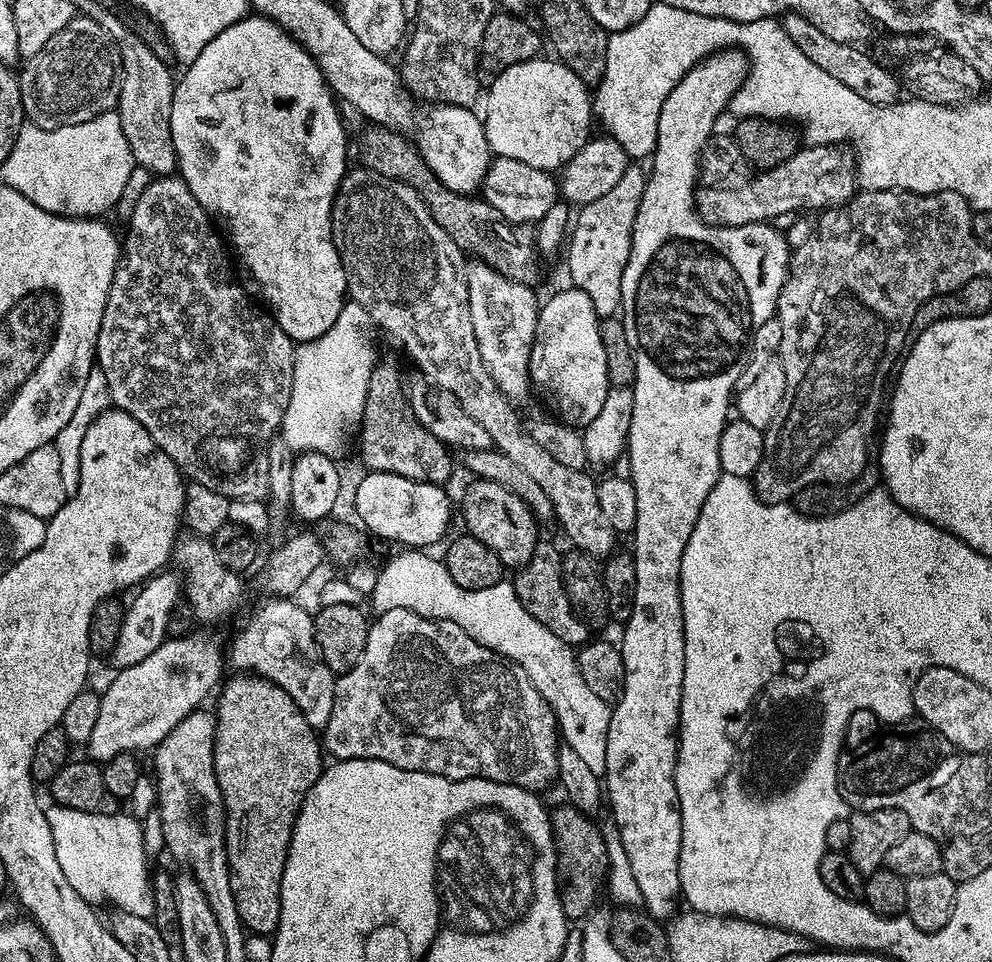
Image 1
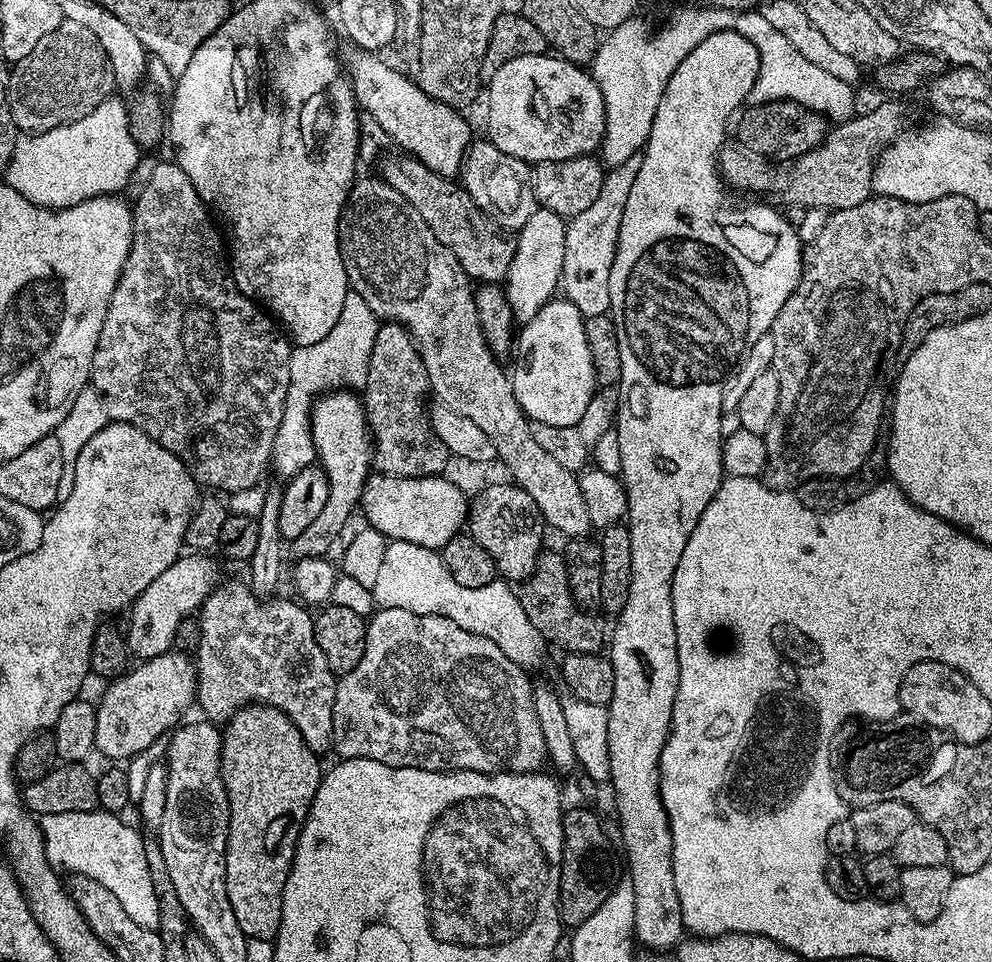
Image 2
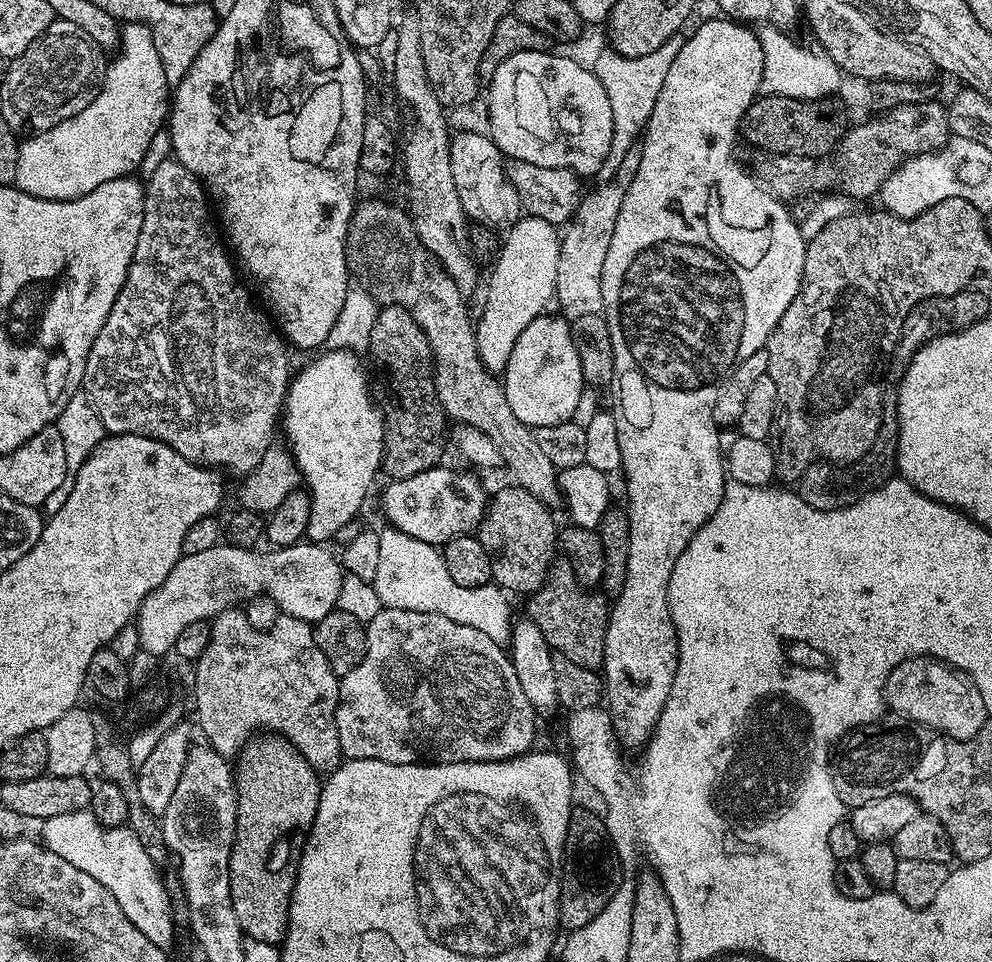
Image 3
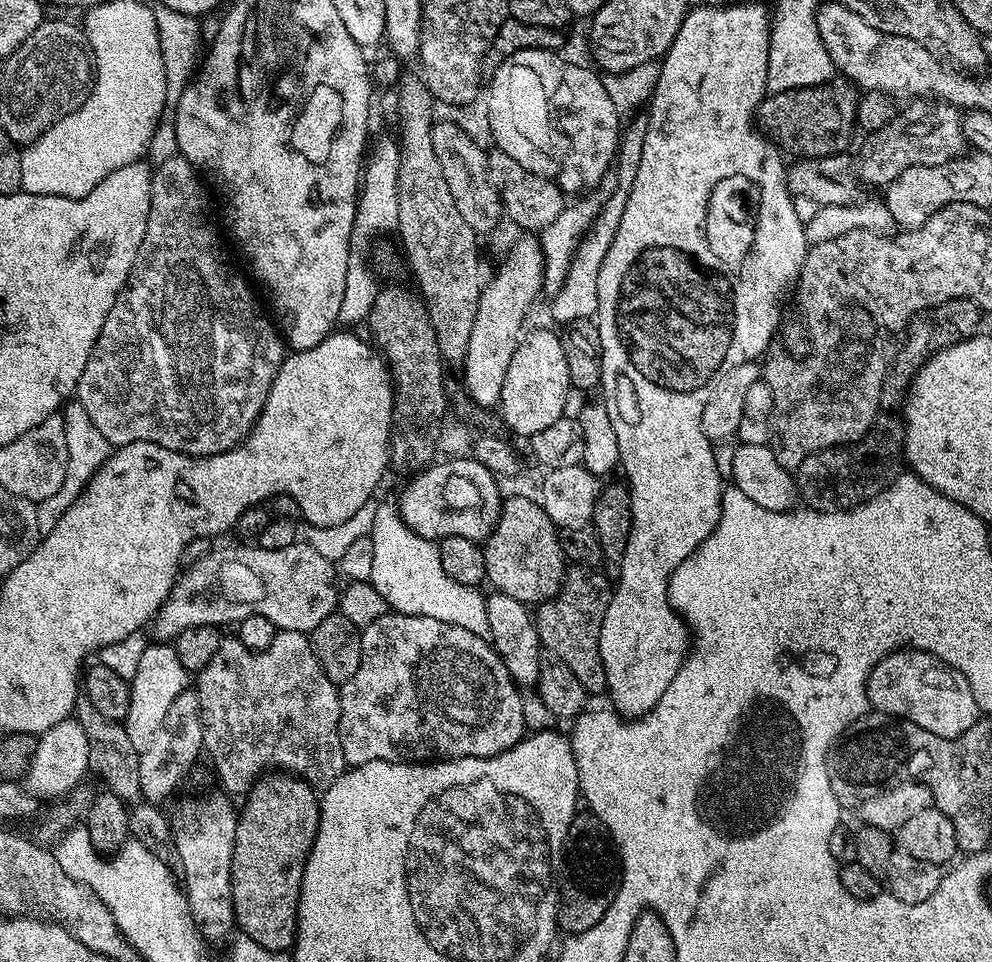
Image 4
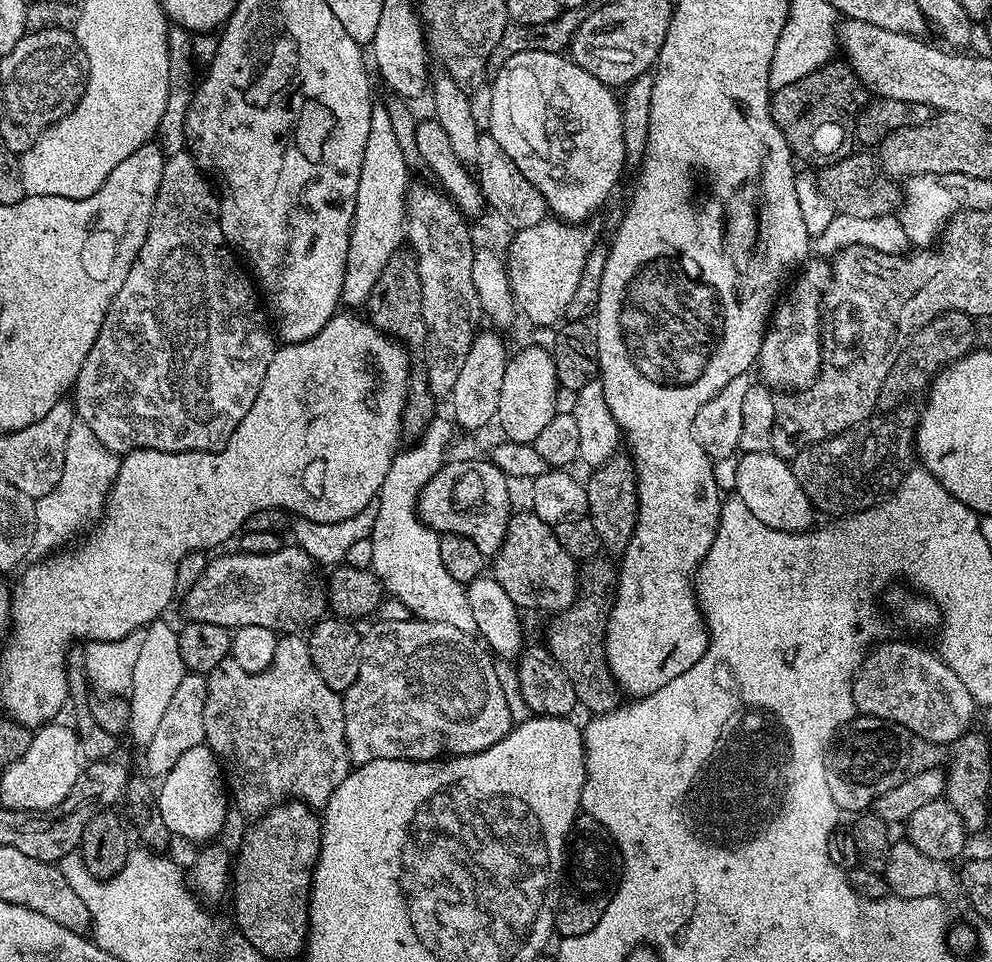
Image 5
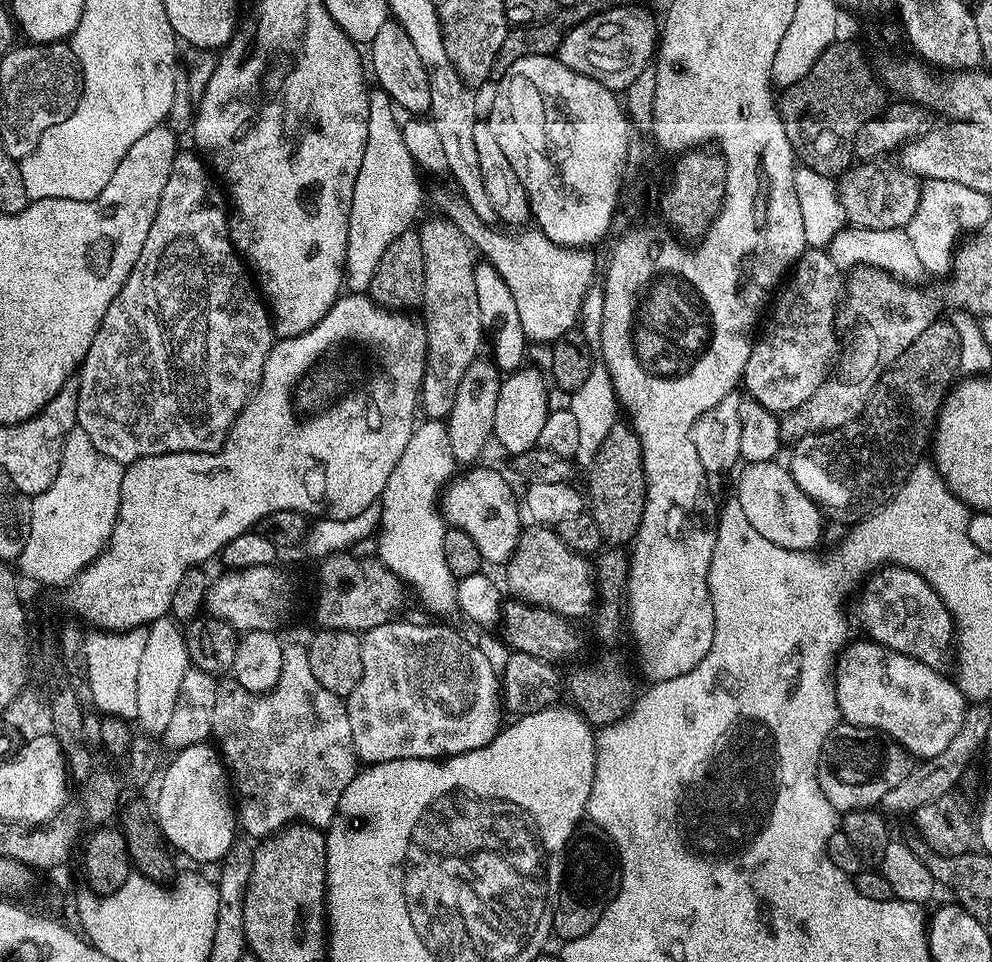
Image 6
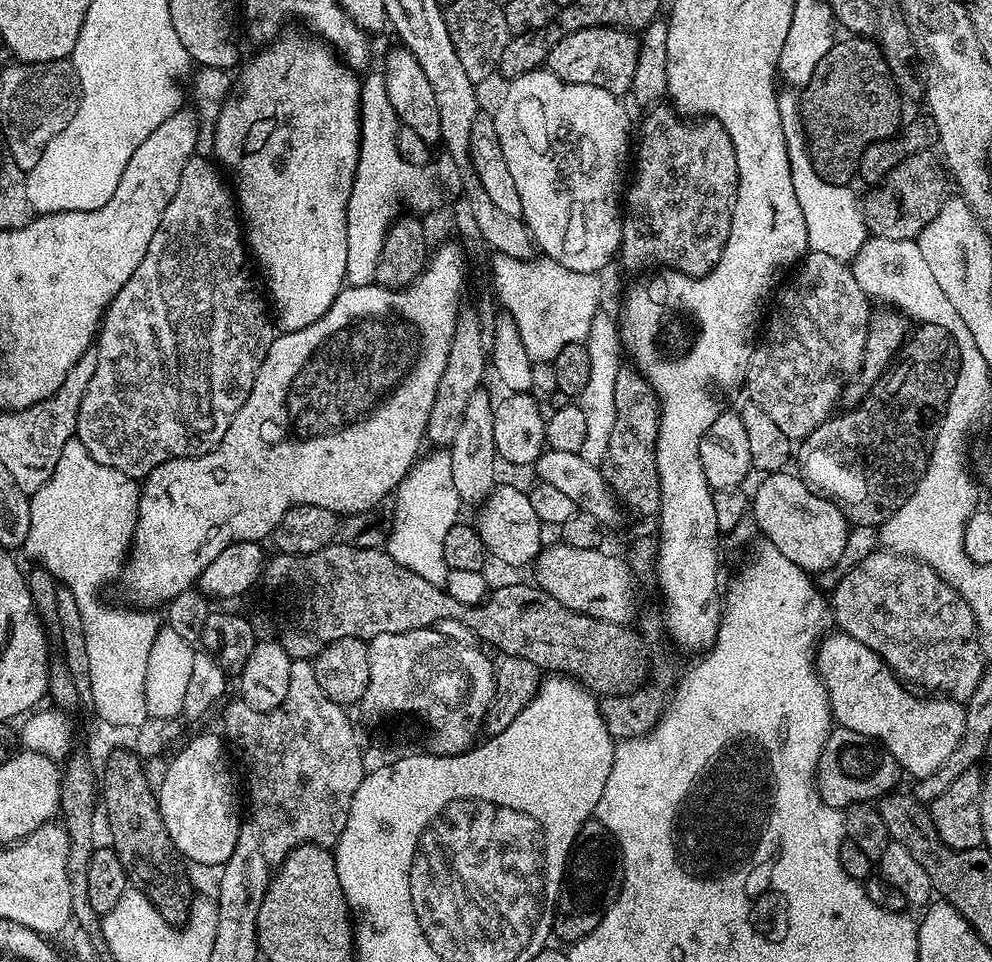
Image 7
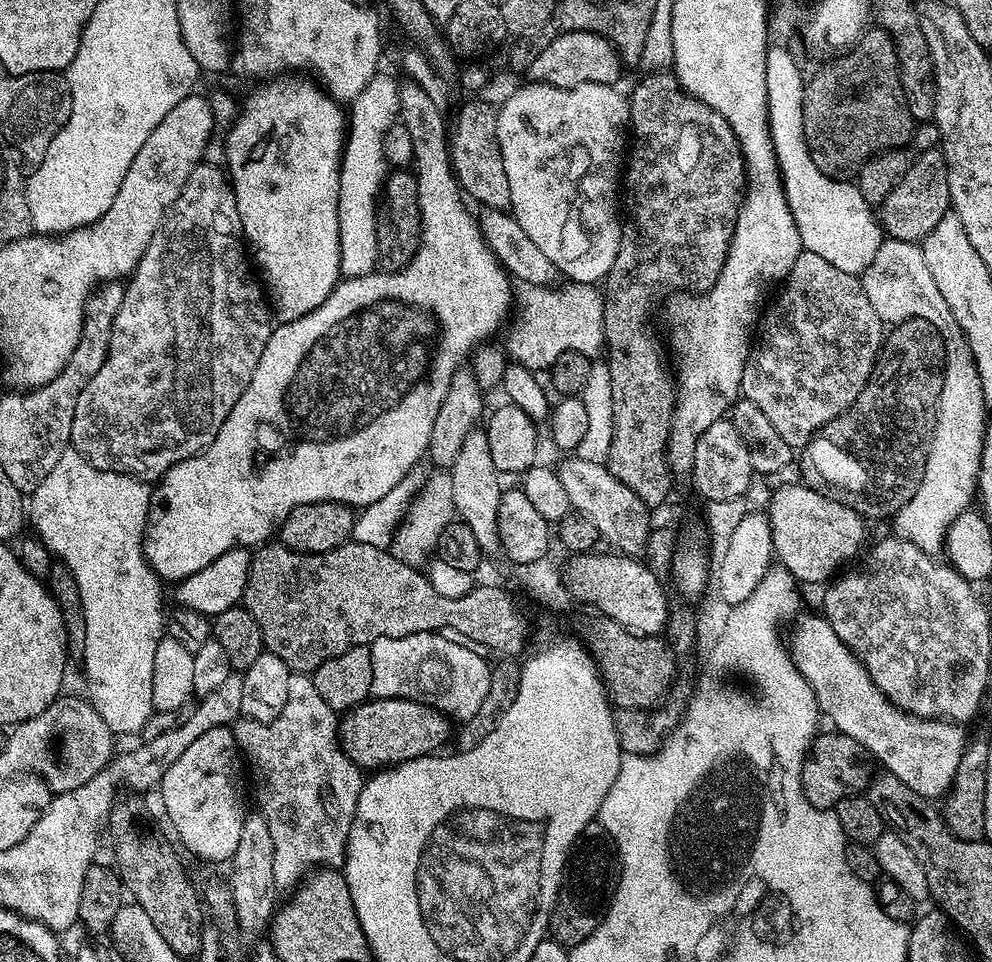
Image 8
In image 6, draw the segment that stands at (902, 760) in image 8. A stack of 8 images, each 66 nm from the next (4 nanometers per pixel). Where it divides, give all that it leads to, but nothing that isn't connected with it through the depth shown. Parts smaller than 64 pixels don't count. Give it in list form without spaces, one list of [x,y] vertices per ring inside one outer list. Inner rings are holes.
[[[875,642],[867,643],[851,643],[844,650],[839,661],[835,682],[836,700],[840,704],[841,717],[847,723],[861,724],[885,732],[913,757],[943,757],[946,746],[954,742],[958,730],[962,730],[964,725],[966,697],[961,692],[959,683],[953,677],[951,680],[950,677],[943,676],[938,669],[931,668],[926,661],[919,660],[919,655],[896,652],[893,648],[885,648],[884,645]]]

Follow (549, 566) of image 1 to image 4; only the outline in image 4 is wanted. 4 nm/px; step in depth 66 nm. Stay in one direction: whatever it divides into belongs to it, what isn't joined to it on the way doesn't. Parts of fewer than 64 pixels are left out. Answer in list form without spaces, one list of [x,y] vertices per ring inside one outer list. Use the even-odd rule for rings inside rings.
[[[572,566],[565,571],[558,594],[538,605],[534,612],[540,643],[548,648],[555,659],[570,666],[570,674],[582,682],[590,694],[603,693],[608,687],[606,670],[600,657],[602,618],[606,618],[606,606],[610,602],[613,585],[596,568]]]

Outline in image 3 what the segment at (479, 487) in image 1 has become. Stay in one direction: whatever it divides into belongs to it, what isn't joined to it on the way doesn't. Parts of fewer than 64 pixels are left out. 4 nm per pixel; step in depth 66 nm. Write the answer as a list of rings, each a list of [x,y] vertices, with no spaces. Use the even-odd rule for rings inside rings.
[[[511,487],[504,488],[501,492],[491,493],[488,508],[484,512],[484,517],[478,529],[478,537],[490,558],[492,580],[505,593],[524,592],[523,594],[531,594],[537,592],[544,585],[544,579],[547,578],[548,570],[552,567],[553,559],[557,555],[558,523],[556,524],[555,518],[552,517],[553,509],[544,501],[534,494],[530,494],[524,488]]]

